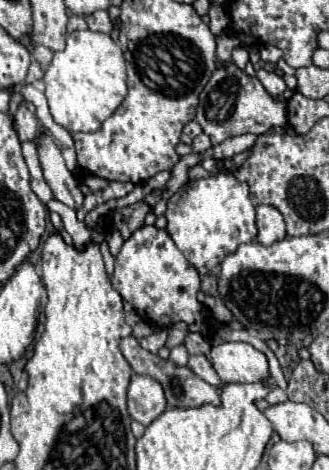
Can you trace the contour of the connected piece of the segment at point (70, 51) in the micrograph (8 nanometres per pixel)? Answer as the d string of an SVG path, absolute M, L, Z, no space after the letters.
M89 29L75 31L67 37L67 47L53 55L43 81L55 123L73 133L97 131L127 95L127 73L121 47L107 33L93 33Z

